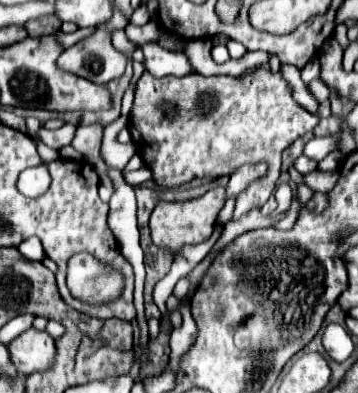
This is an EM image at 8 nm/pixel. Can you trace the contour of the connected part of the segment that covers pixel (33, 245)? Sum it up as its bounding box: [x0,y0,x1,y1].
[18,237,46,261]

